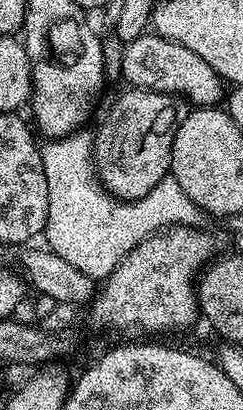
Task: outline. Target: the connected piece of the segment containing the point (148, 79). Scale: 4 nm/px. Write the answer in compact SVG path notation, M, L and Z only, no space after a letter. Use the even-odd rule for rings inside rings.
M145 34L123 45L122 51L120 72L124 75L125 85L161 92L167 96L182 96L192 106L216 106L225 99L226 84L214 66L178 42L155 34Z

